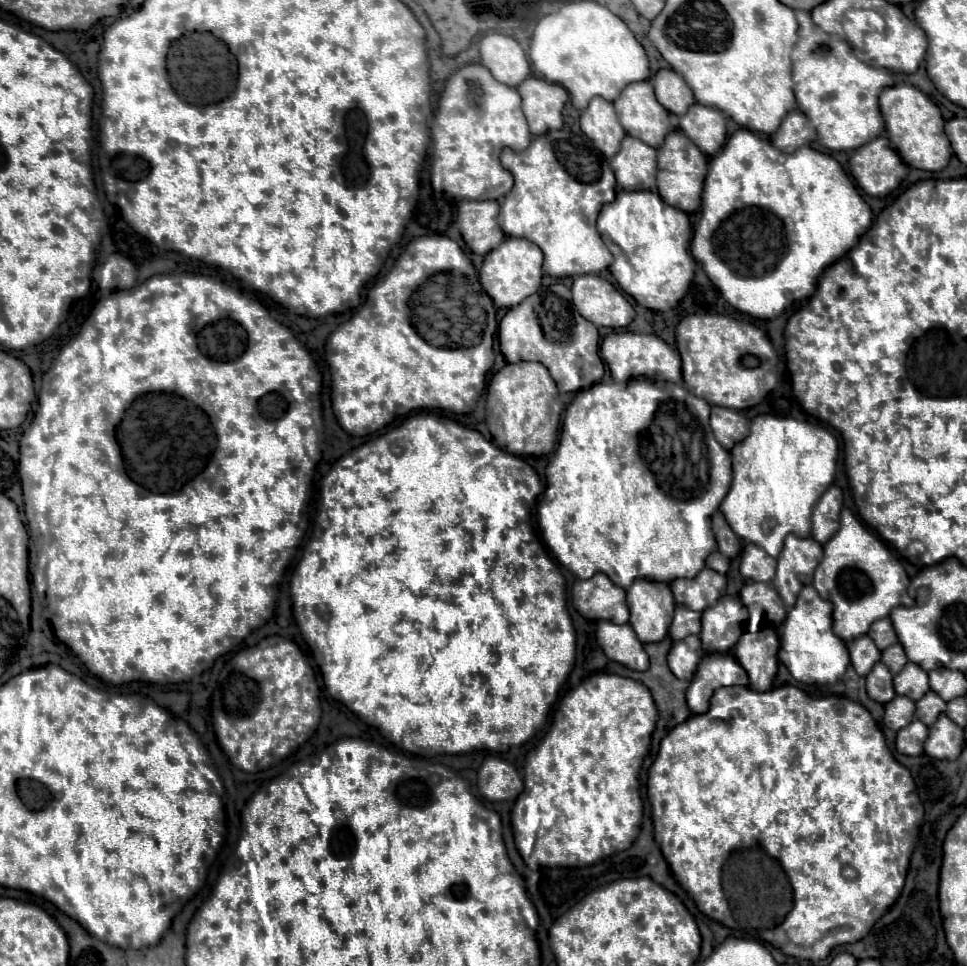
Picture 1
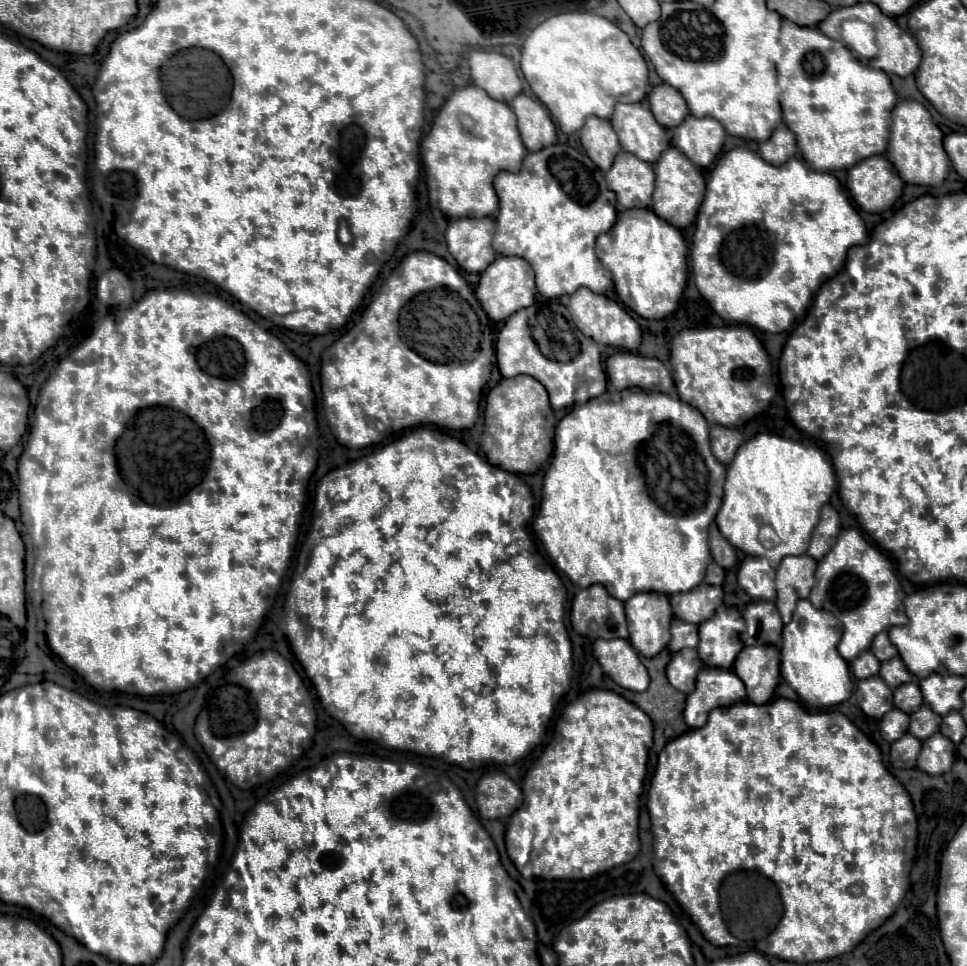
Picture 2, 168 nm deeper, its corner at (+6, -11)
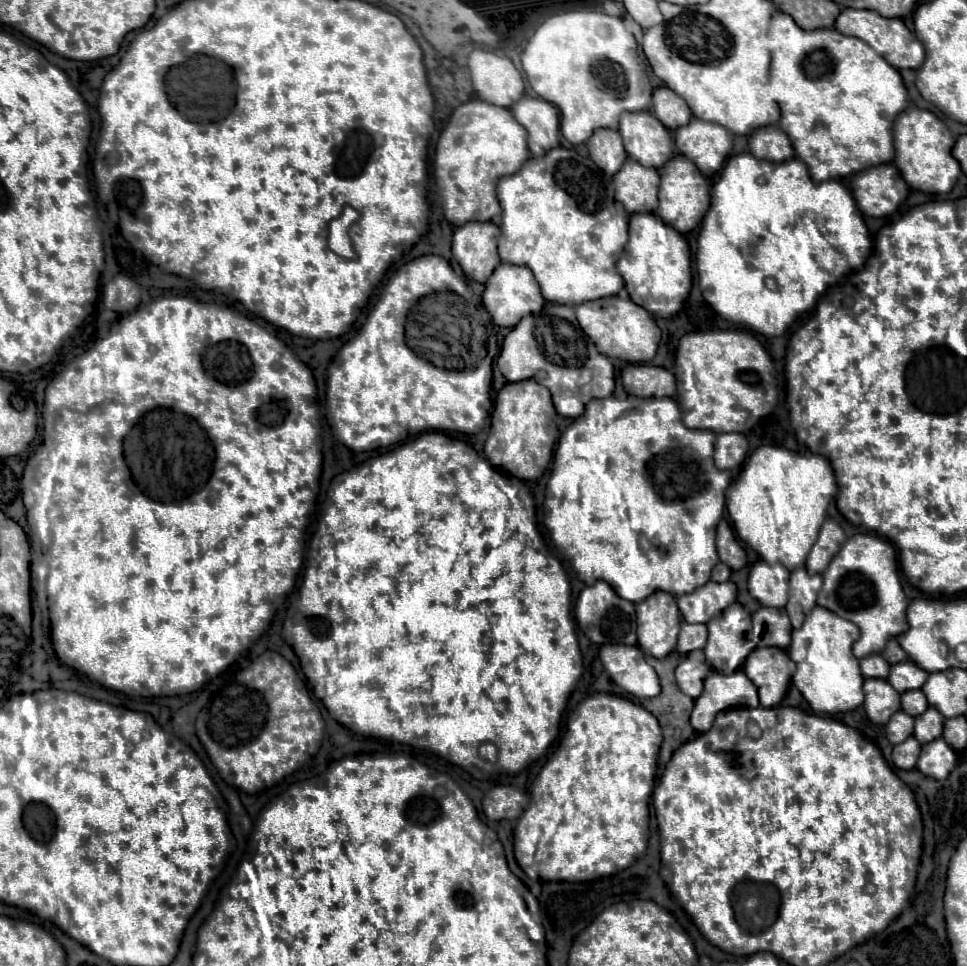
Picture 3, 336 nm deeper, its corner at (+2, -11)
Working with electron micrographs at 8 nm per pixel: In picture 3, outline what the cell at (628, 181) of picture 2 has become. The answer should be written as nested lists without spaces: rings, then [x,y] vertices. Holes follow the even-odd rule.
[[[627,158],[623,168],[613,176],[613,186],[617,202],[621,202],[629,214],[657,210],[659,172],[655,168],[645,168]]]

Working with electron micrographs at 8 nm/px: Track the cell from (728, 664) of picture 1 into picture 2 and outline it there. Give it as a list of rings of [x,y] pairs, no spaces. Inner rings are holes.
[[[703,668],[697,676],[693,694],[687,696],[683,716],[689,728],[701,728],[707,722],[709,710],[741,700],[745,700],[745,684],[733,674],[733,670]]]

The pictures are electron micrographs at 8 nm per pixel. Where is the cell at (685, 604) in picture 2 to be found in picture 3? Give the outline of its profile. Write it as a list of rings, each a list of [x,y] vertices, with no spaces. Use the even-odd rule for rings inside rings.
[[[709,580],[697,590],[679,596],[677,604],[683,614],[683,620],[697,624],[697,622],[709,622],[711,618],[719,616],[731,602],[735,602],[735,596],[737,596],[737,586],[731,580],[721,584]]]

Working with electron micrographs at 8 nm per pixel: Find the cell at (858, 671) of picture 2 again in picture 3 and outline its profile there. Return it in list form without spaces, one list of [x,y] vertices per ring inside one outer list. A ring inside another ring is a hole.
[[[871,654],[869,658],[861,658],[861,672],[865,678],[887,678],[889,676],[889,662],[881,658],[881,654]]]

